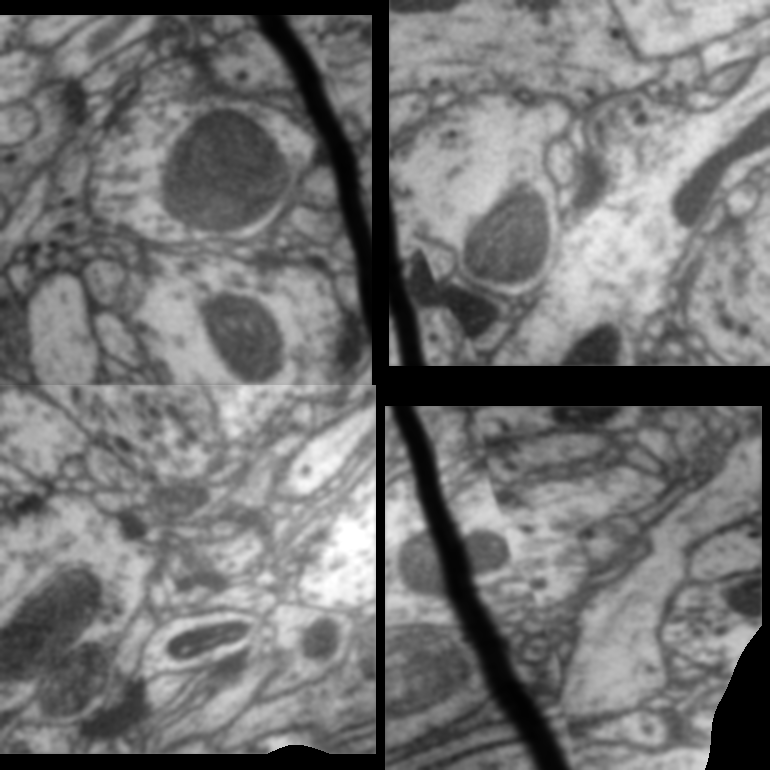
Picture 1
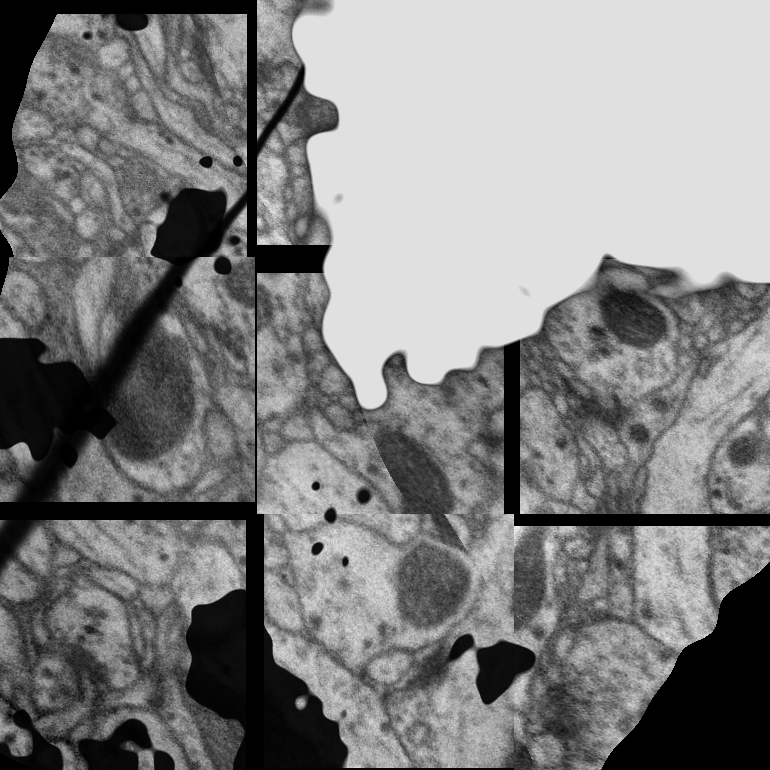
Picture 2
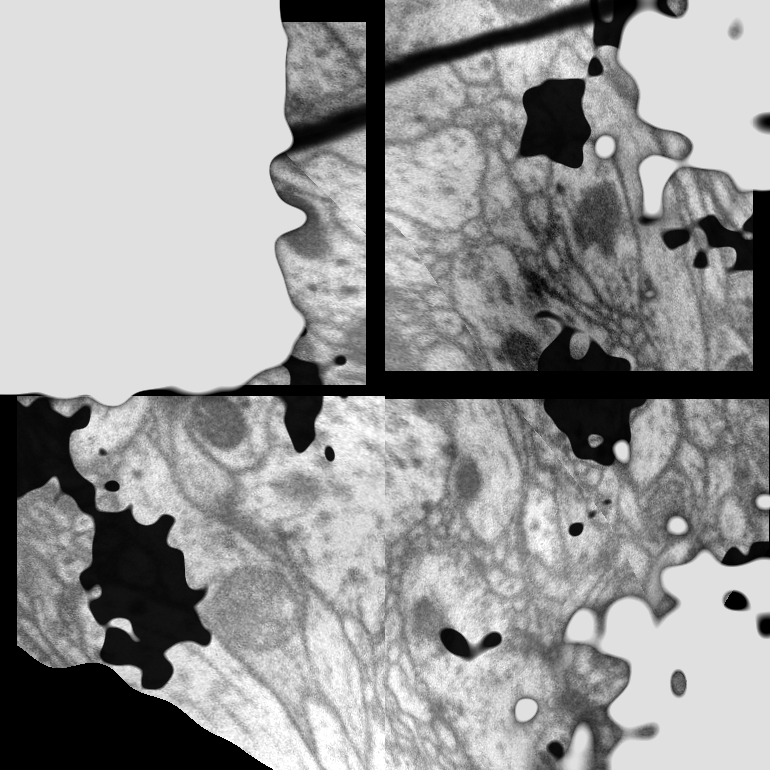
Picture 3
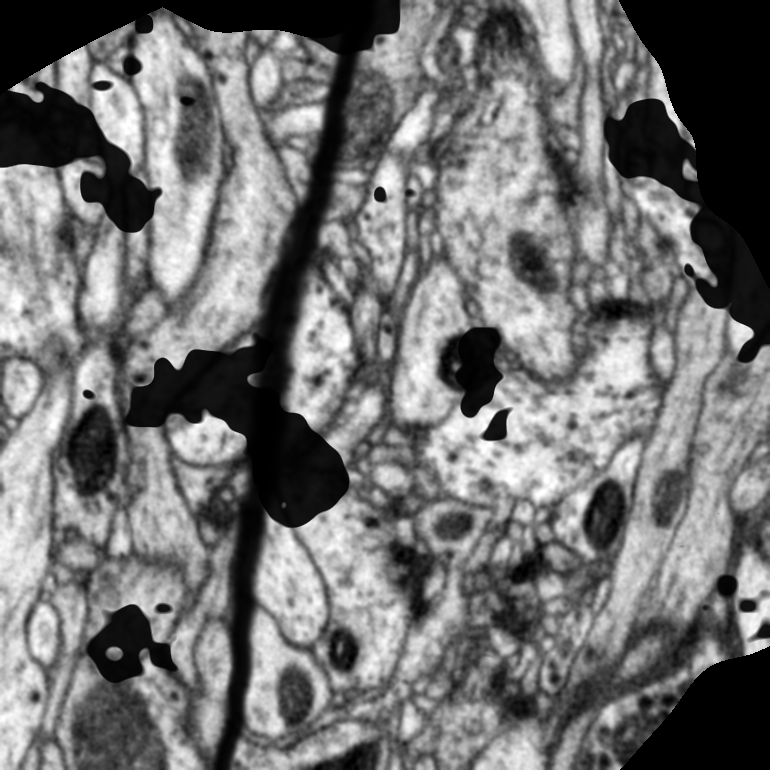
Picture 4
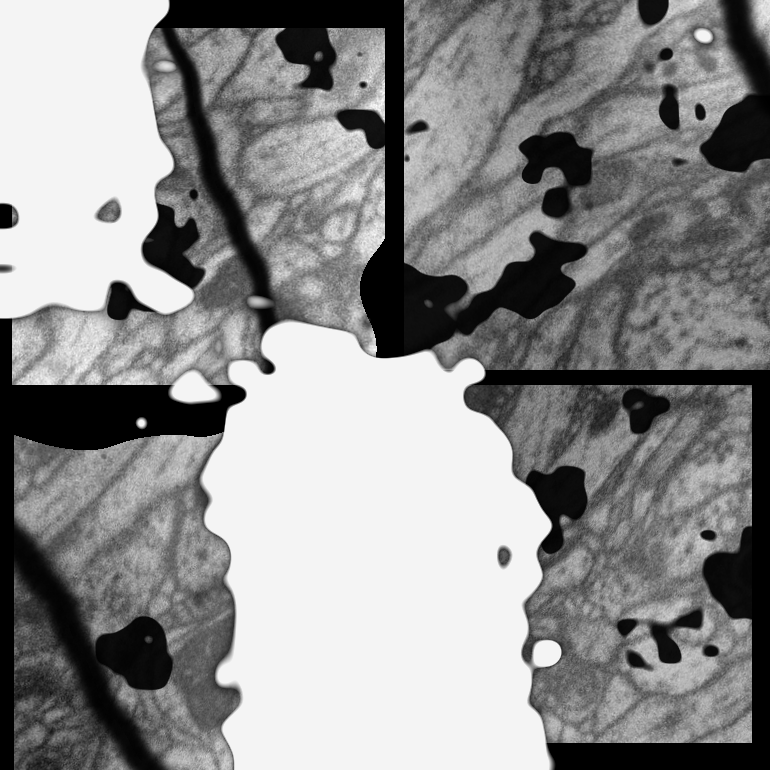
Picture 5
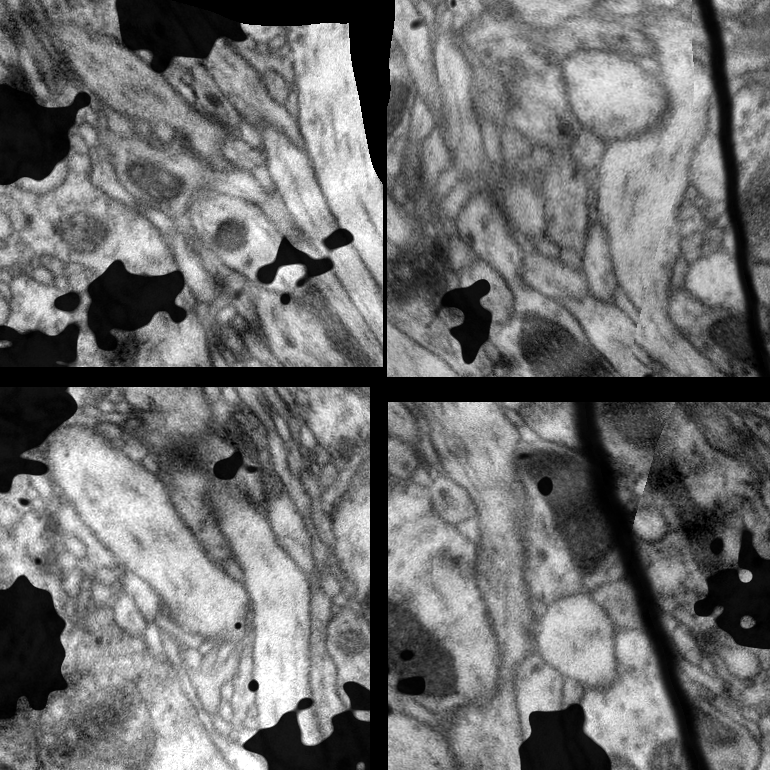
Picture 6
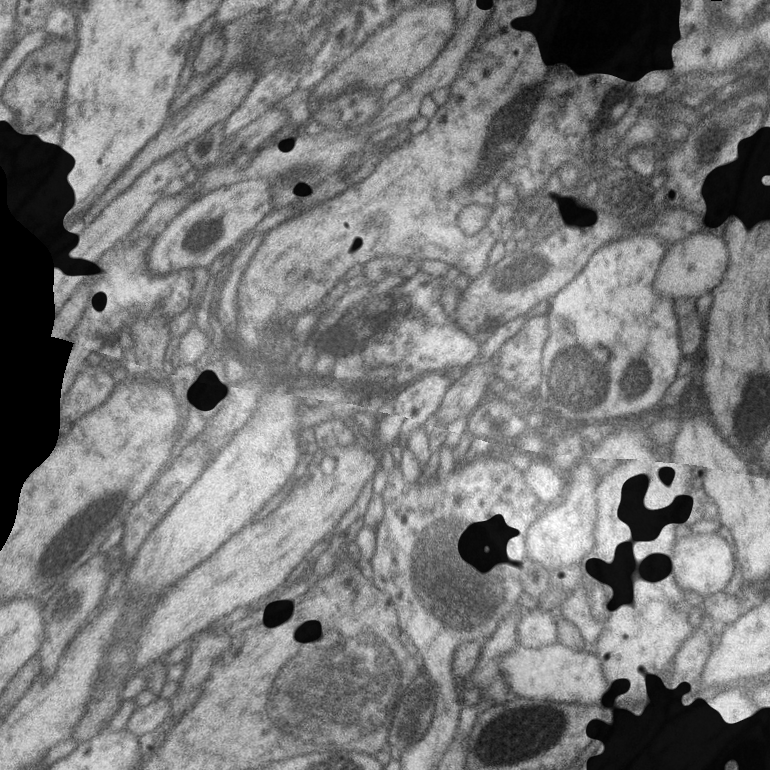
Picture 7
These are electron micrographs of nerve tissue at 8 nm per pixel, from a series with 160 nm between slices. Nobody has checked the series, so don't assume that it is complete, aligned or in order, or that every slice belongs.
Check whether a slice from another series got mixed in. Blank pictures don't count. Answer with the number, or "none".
none

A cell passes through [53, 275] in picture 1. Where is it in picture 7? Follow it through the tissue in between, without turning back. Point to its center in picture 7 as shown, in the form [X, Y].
[557, 675]

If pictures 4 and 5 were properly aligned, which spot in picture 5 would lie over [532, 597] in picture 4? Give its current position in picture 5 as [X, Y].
[19, 651]

